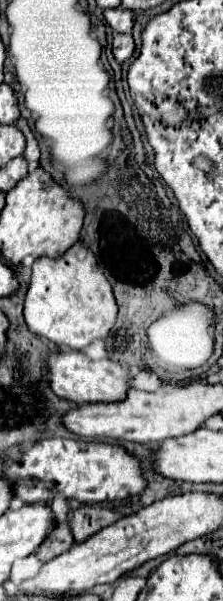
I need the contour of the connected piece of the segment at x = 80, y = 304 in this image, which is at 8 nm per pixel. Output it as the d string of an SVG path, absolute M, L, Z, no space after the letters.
M79 239L61 257L39 257L33 263L31 283L25 295L25 321L29 329L69 349L83 349L95 339L105 339L117 321L117 301L111 285L99 269L95 253Z

